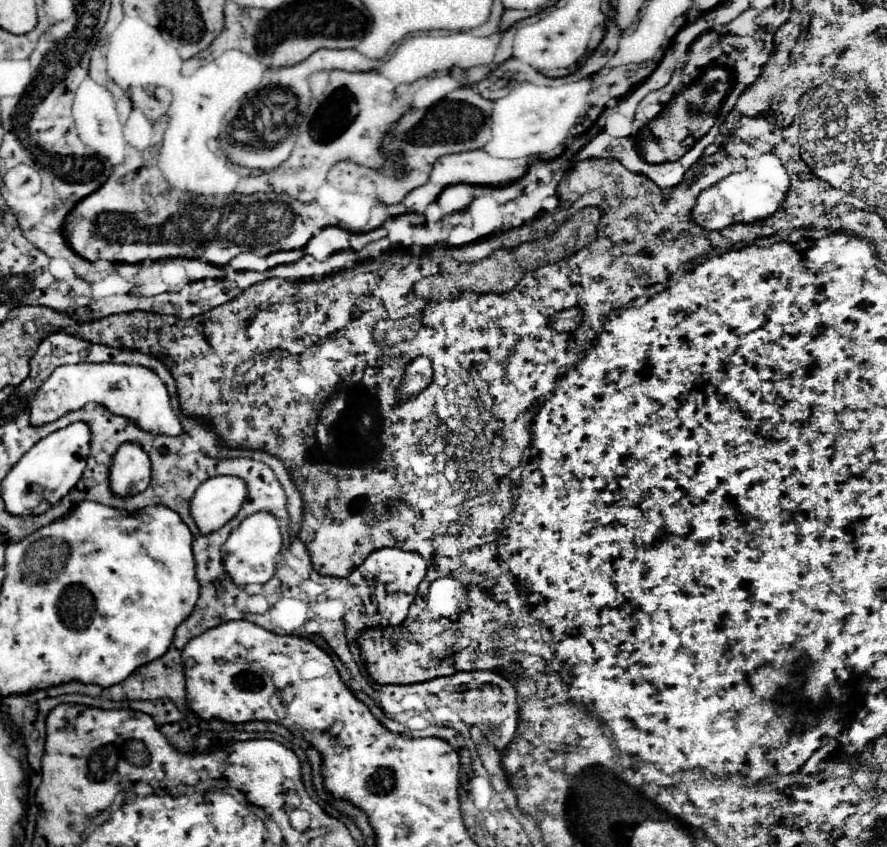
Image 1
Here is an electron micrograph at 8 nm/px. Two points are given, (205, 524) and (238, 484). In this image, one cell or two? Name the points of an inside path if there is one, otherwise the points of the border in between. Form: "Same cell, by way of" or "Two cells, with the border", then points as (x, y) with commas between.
Same cell, by way of (218, 504)

